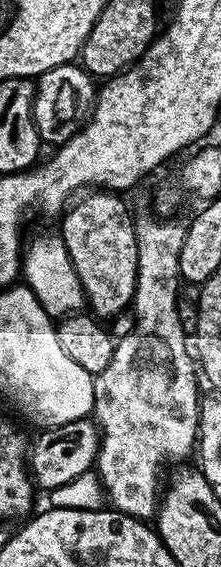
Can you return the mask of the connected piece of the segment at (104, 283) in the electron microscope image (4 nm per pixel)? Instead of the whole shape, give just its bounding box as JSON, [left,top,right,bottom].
[59,189,137,321]

